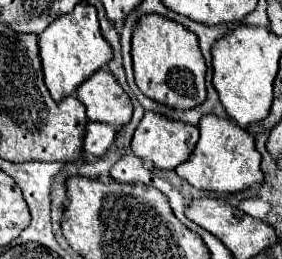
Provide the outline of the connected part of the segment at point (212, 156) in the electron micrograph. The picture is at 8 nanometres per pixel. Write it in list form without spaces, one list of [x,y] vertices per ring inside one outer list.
[[[204,114],[200,118],[200,140],[182,166],[178,166],[178,176],[182,176],[186,182],[190,182],[194,188],[200,190],[214,190],[214,192],[226,192],[236,194],[244,188],[250,188],[252,184],[262,182],[262,170],[260,170],[260,154],[256,150],[254,136],[238,128],[234,120],[220,118],[216,114]]]

